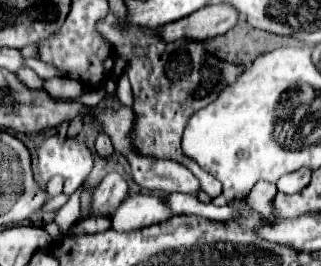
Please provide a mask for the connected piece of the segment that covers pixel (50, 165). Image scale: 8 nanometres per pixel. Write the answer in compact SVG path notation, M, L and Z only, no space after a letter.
M50 136L38 148L40 178L48 182L54 174L64 178L64 194L74 194L92 170L92 154L88 146L78 138L58 140Z

